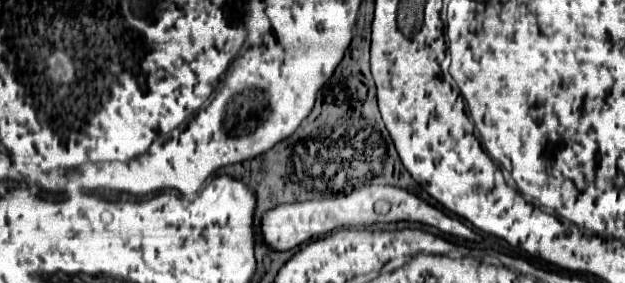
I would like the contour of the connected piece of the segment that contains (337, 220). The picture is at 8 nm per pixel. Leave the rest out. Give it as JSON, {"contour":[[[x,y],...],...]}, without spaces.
{"contour":[[[363,185],[361,189],[351,191],[349,195],[341,197],[329,197],[319,201],[307,201],[307,203],[285,203],[275,209],[269,209],[261,217],[261,235],[263,243],[271,247],[273,251],[289,251],[313,237],[321,237],[337,227],[369,227],[375,223],[397,223],[397,221],[409,221],[409,223],[423,223],[429,227],[439,229],[441,233],[479,243],[481,237],[473,235],[473,231],[463,225],[461,221],[441,213],[437,207],[421,201],[413,193],[389,187],[389,185]]]}

